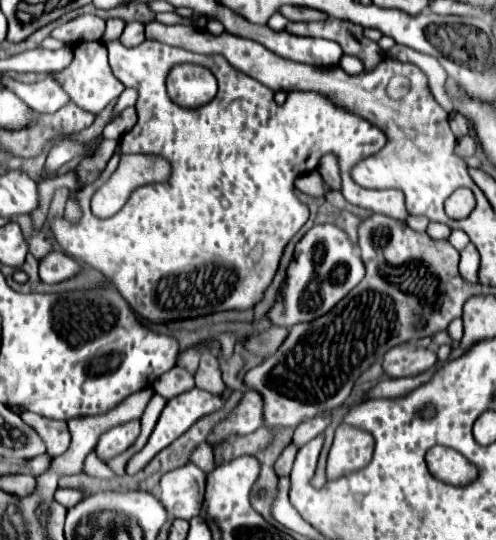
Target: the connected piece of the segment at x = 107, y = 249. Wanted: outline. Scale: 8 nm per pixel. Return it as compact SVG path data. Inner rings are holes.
M120 40L106 44L110 54L110 66L114 76L126 86L136 88L138 122L120 138L122 154L156 154L164 156L172 164L172 176L164 184L146 184L136 188L128 202L110 218L98 218L90 212L92 194L112 176L114 164L120 156L112 156L106 170L90 186L78 192L82 206L82 220L70 224L66 219L55 217L50 222L64 252L82 258L92 268L108 276L120 294L130 302L132 310L150 322L166 322L176 318L194 318L220 310L248 310L258 304L264 290L270 286L284 246L308 220L308 208L294 194L294 180L306 174L306 161L318 166L322 154L336 154L342 172L341 193L344 198L360 208L384 214L396 220L406 220L404 194L400 190L366 190L352 180L352 168L360 158L376 154L386 136L380 128L368 120L334 106L326 96L318 92L290 92L286 102L278 106L274 92L264 84L244 76L244 72L232 68L224 56L192 54L180 48L170 48L156 40L144 40L136 48L126 48ZM192 62L206 66L218 78L218 94L212 102L200 108L180 108L174 104L164 88L164 78L172 64ZM214 266L210 276L204 272Z

